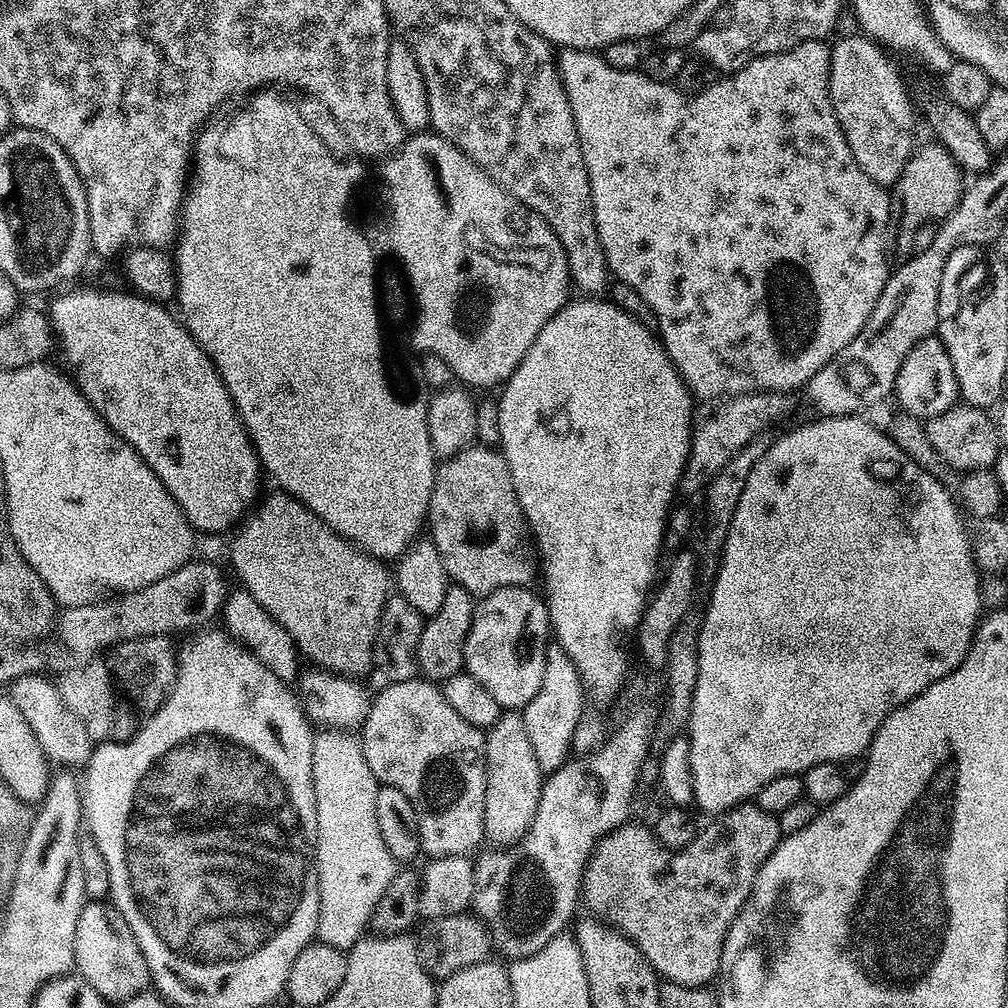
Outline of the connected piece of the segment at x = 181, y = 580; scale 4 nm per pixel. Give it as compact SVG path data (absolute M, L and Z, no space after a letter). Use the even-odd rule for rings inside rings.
M196 558L174 570L174 574L150 582L150 586L117 595L117 600L108 600L105 604L82 602L76 608L63 609L55 621L54 633L57 642L70 655L96 658L103 648L108 650L139 636L168 636L172 632L199 629L203 620L223 609L225 595L224 576L219 566Z

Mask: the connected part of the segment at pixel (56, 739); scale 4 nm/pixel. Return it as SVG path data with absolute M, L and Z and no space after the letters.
M39 673L24 675L12 682L8 695L18 710L25 715L26 722L37 735L38 744L42 746L43 753L53 765L60 764L56 766L64 768L85 767L92 756L94 741L89 738L86 726L82 725L82 722L65 706L57 685L50 684L44 678L46 677Z

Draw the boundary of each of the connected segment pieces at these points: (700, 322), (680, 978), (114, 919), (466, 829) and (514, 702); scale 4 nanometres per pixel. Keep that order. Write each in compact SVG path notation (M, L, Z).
M824 40L802 42L788 52L766 54L754 58L754 62L742 66L742 70L718 78L706 90L688 96L681 92L675 83L655 80L645 76L643 71L614 70L614 66L610 66L610 62L606 62L599 51L586 48L559 49L558 67L560 77L564 83L566 98L570 98L570 110L574 114L574 126L578 130L578 142L582 146L582 158L586 162L586 174L590 178L594 222L598 230L598 238L602 242L602 250L608 259L608 271L619 283L630 286L630 290L638 290L638 294L642 294L642 298L646 301L646 306L650 306L650 310L654 310L656 328L663 346L668 352L669 358L674 362L674 366L680 371L680 376L684 380L688 391L692 393L697 401L721 400L723 396L741 396L747 392L786 392L790 394L794 392L794 388L803 389L808 380L814 378L814 374L818 374L818 370L822 370L822 366L826 366L826 362L833 360L842 349L850 346L850 342L854 342L854 338L870 318L870 314L888 281L890 267L888 268L888 260L884 257L884 235L887 232L889 235L890 232L890 221L894 216L894 204L890 199L889 189L885 185L875 184L870 178L870 174L866 174L866 170L862 170L862 166L858 166L858 162L842 134L842 126L832 109L832 99L828 89L830 86L831 57L831 47Z
M755 802L739 804L736 808L731 808L728 812L721 812L715 818L709 820L712 821L705 828L703 825L697 831L696 837L687 846L677 848L673 852L659 843L651 831L636 832L635 823L632 822L621 824L620 827L612 829L596 843L595 848L592 849L592 855L588 858L588 865L584 867L584 878L582 881L582 900L585 905L588 903L587 911L597 918L603 918L609 925L615 926L619 931L623 932L629 940L634 941L642 950L642 954L646 954L650 966L654 966L657 976L663 978L667 983L680 984L686 988L703 989L705 986L711 985L711 980L713 983L719 977L720 963L722 962L722 946L724 945L726 934L730 930L734 918L750 898L752 887L758 878L758 870L766 862L766 858L770 858L770 854L774 854L774 850L780 845L782 839L779 819L773 813L759 808Z
M85 903L82 914L78 914L78 930L74 930L74 958L75 971L109 1002L129 1000L149 987L146 958L130 926L126 926L126 918L111 903Z
M413 678L411 680L403 680L397 684L388 682L383 686L385 688L380 693L375 693L372 696L372 706L358 732L360 749L366 758L366 766L370 766L374 778L383 787L402 790L402 794L406 794L406 798L410 798L410 806L414 806L416 817L418 818L420 851L425 857L462 856L471 853L471 848L477 847L476 849L479 849L481 847L481 845L479 846L480 842L482 843L485 839L483 826L483 800L487 786L487 770L484 767L485 733L481 729L474 727L470 722L466 722L466 718L459 716L454 710L454 706L450 706L450 702L446 702L443 691L431 680Z
M506 586L488 596L479 597L474 618L470 622L470 634L466 634L463 671L478 678L478 683L504 710L523 710L530 698L538 694L538 686L542 686L542 673L546 670L546 650L550 643L548 605L539 591L532 590L528 586Z

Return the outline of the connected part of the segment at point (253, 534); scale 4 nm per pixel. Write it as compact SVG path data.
M283 490L265 495L241 519L231 533L228 556L241 580L243 591L249 592L274 619L294 638L296 648L305 661L337 676L364 678L374 668L376 631L380 628L382 610L390 595L390 572L375 556L360 551L350 540L339 536L322 518L315 516L300 500Z

